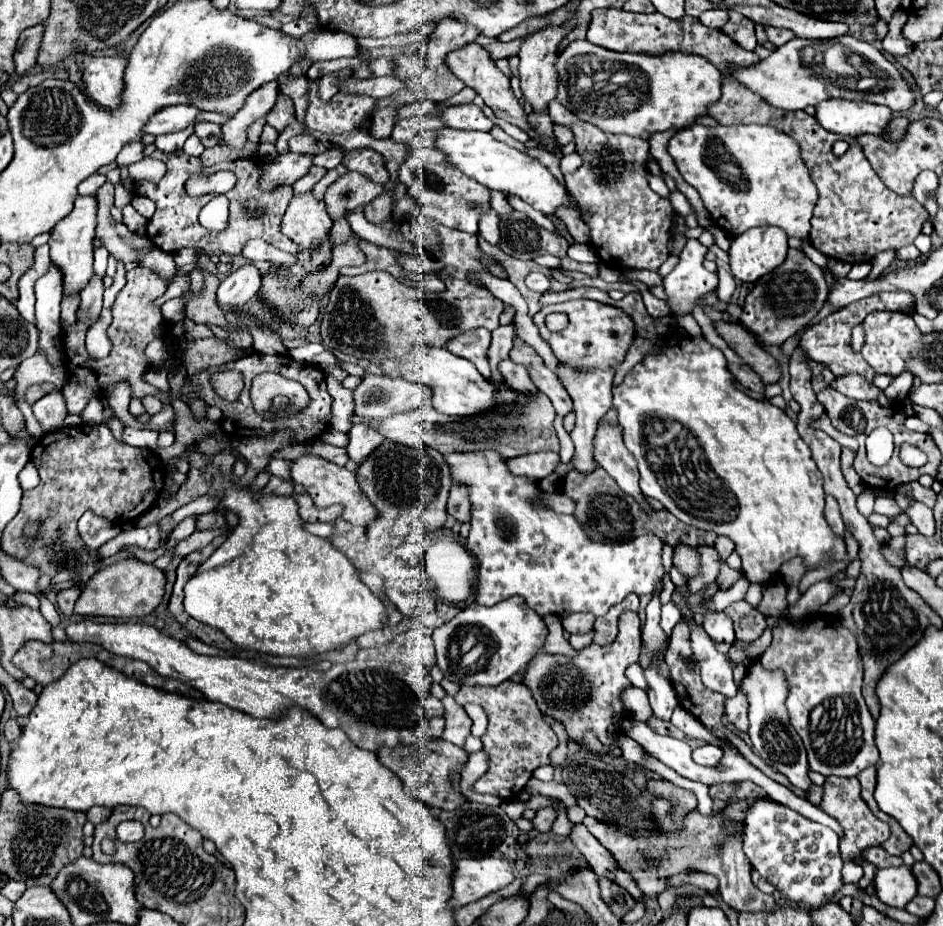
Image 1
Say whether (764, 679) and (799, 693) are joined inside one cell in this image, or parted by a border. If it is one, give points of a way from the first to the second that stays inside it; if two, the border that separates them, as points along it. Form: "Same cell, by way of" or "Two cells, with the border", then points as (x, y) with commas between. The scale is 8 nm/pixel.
Two cells, with the border (759, 659), (765, 668), (778, 668), (786, 674), (787, 682), (790, 686), (789, 695), (785, 702), (787, 714), (789, 715), (790, 723), (798, 733)

